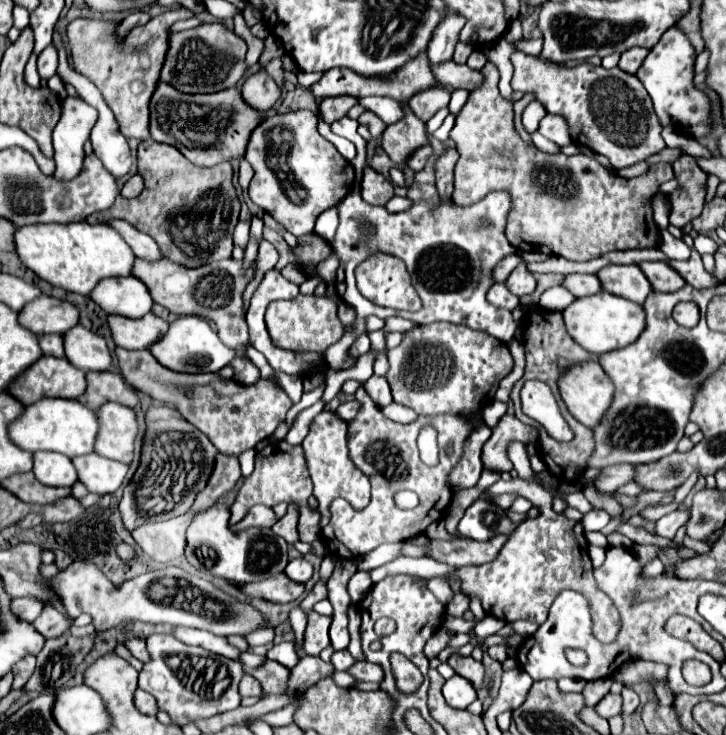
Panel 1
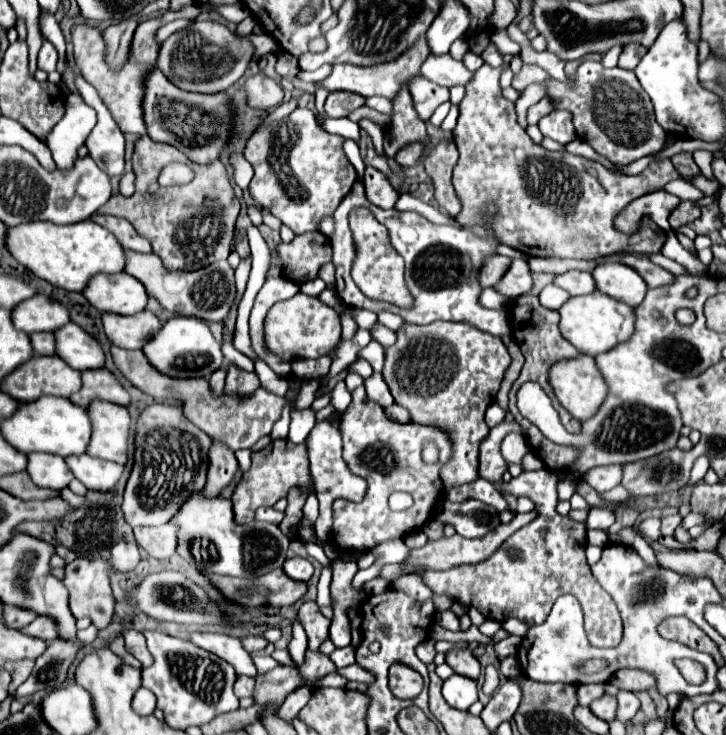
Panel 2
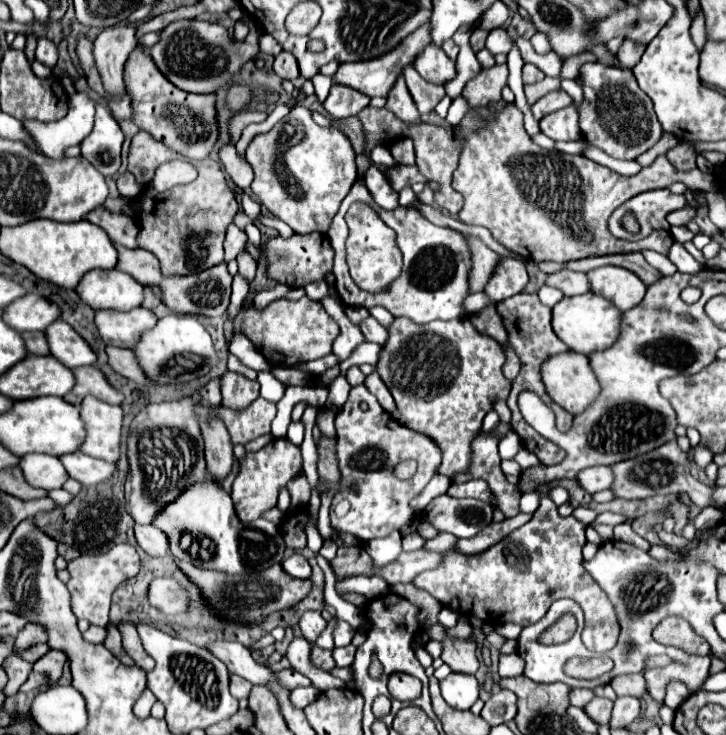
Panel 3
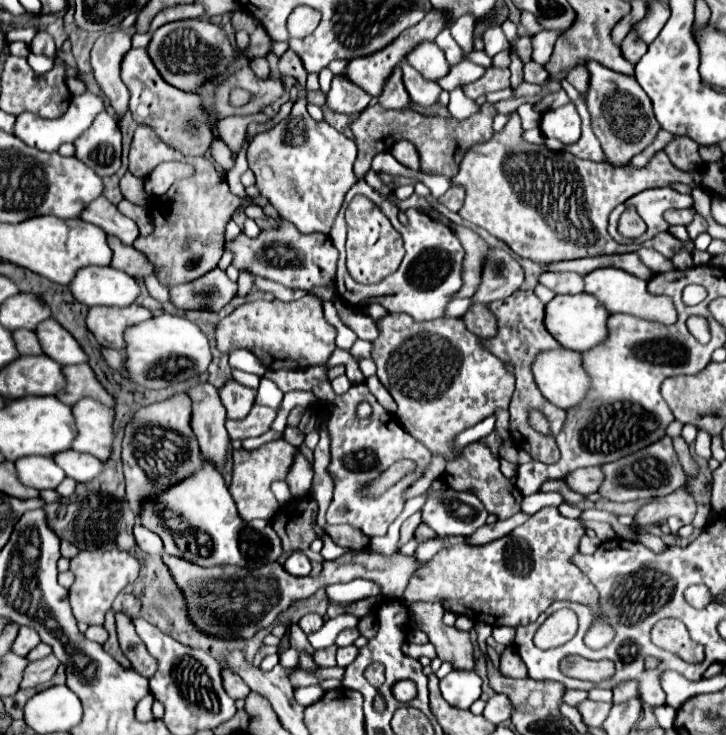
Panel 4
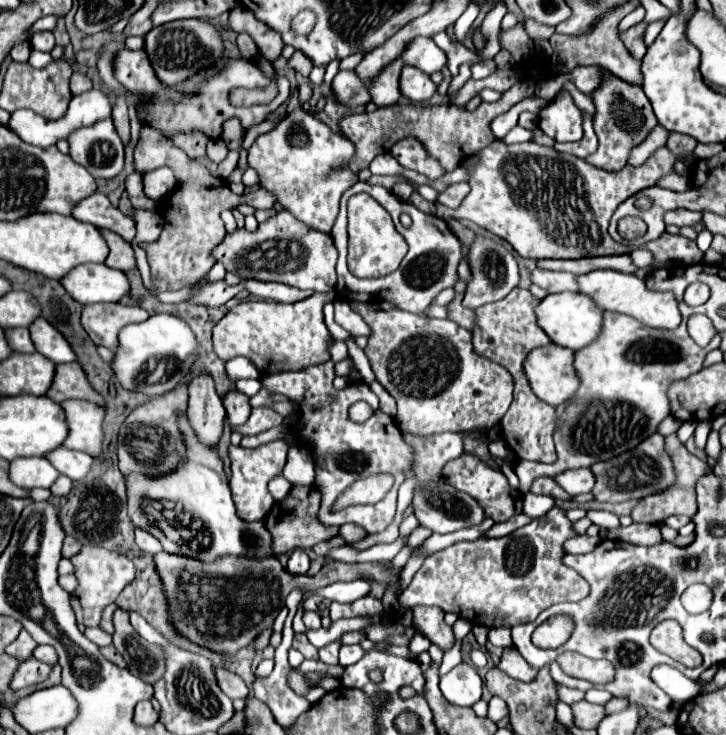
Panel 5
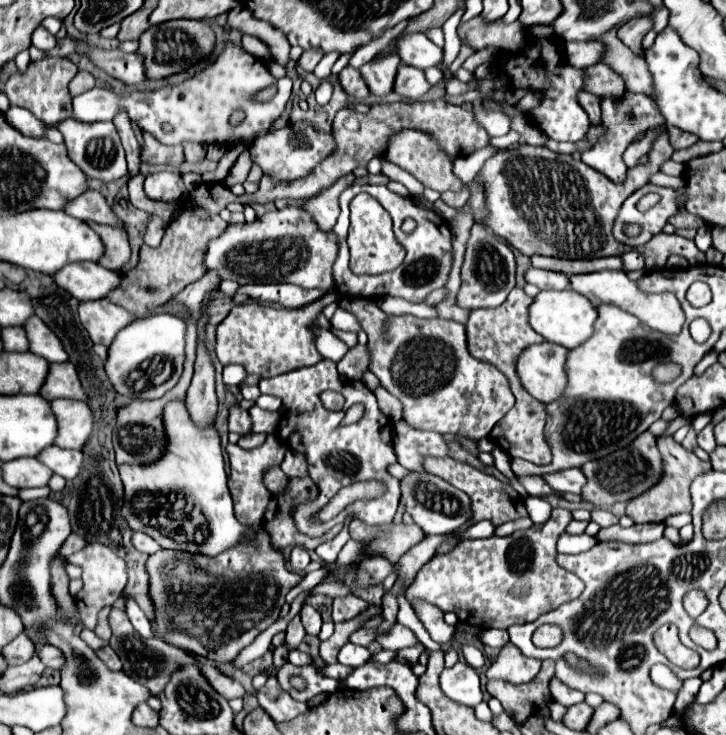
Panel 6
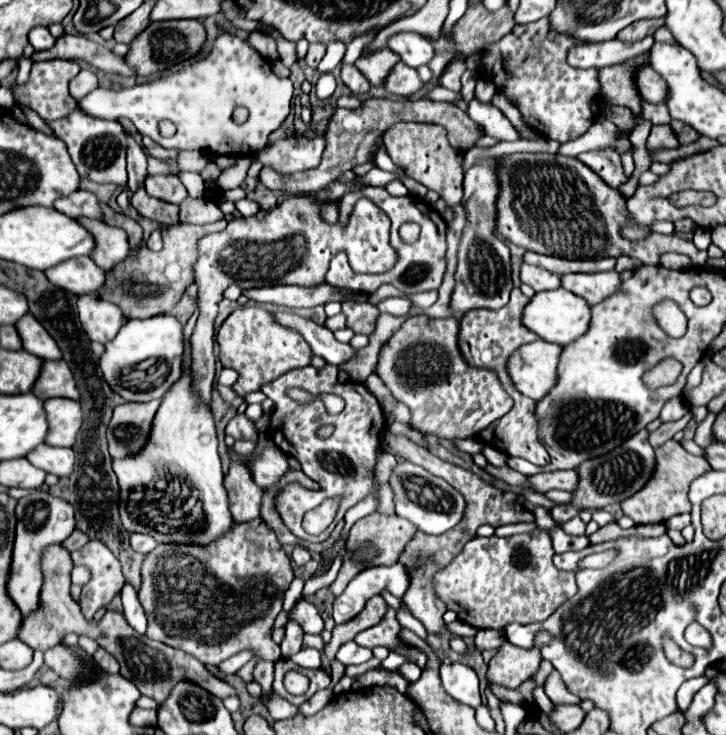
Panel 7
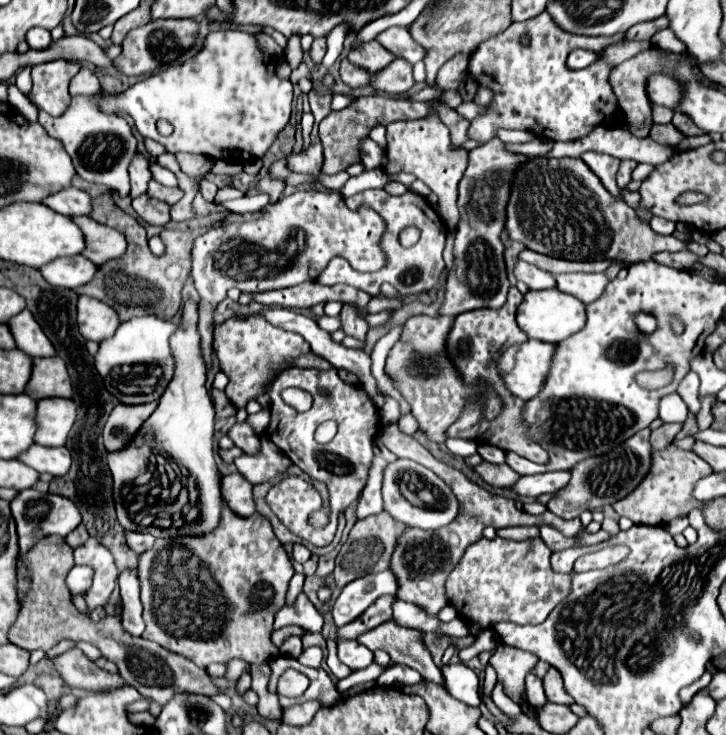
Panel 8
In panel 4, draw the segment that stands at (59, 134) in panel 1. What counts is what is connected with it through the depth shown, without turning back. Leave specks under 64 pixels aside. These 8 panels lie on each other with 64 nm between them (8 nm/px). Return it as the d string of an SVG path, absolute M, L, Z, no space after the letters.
M84 92L80 96L72 96L70 100L70 106L68 106L68 112L56 120L44 120L36 114L30 114L30 112L24 112L16 118L16 136L20 140L24 140L28 146L32 148L38 148L42 152L56 152L62 144L66 142L74 142L78 136L84 134L84 130L90 128L92 120L96 118L98 112L104 110L104 102L102 98L94 96L92 92Z

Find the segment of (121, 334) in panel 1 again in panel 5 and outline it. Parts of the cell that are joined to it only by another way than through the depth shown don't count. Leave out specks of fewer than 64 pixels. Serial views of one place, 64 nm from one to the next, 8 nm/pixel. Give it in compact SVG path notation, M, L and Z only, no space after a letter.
M90 304L82 310L82 324L96 346L118 348L118 332L134 322L144 322L150 314L140 306Z

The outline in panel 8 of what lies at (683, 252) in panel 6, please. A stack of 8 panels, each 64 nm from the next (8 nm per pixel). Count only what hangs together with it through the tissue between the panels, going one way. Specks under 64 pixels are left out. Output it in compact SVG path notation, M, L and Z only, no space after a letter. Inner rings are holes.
M654 124L652 130L650 130L650 138L656 140L658 144L670 144L670 146L676 146L680 144L680 140L684 138L672 124ZM536 156L518 166L514 172L514 182L510 188L510 198L506 204L506 224L508 236L516 242L522 242L528 250L564 258L564 260L622 260L628 264L648 262L658 252L680 252L690 250L696 256L706 256L708 248L698 246L694 242L682 242L676 236L656 234L646 222L638 218L638 214L604 188L600 178L580 160L580 158L546 158Z

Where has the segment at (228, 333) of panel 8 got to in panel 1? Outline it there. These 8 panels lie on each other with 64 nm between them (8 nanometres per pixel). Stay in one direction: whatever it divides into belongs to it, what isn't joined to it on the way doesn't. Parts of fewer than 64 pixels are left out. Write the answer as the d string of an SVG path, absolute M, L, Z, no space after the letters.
M328 284L328 290L324 296L304 296L298 294L292 300L276 300L268 306L266 312L266 326L272 336L272 342L286 350L312 350L312 352L324 352L330 344L338 342L342 338L342 322L336 316L336 288L334 284Z

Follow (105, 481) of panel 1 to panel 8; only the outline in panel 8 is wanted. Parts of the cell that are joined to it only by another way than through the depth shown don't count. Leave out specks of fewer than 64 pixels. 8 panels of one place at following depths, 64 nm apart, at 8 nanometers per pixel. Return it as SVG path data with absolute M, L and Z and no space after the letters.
M32 444L32 448L28 448L28 452L22 452L18 458L34 470L48 472L52 476L66 476L72 462L68 448L46 448L40 444Z

